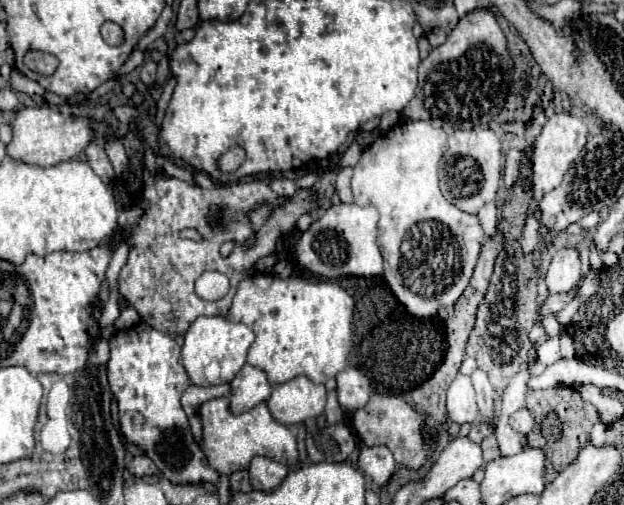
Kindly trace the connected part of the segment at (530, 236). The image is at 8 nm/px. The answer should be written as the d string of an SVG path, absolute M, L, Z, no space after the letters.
M530 210L528 212L528 220L524 224L524 232L522 232L522 248L524 248L526 254L530 254L530 252L536 250L536 244L538 244L538 228L540 228L540 224L536 220L536 214L534 214L534 210Z

